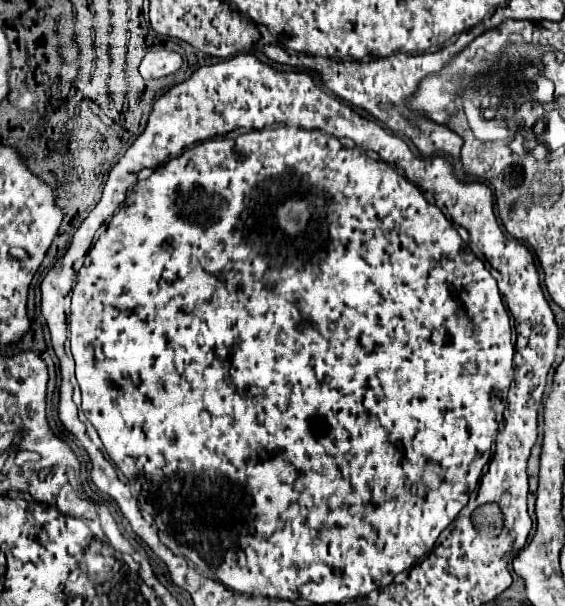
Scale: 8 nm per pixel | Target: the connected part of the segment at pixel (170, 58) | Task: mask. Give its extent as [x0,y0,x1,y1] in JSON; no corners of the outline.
[141,49,183,79]

